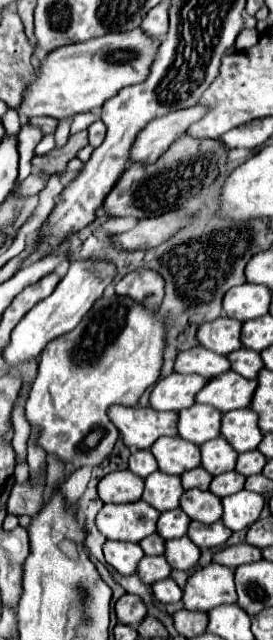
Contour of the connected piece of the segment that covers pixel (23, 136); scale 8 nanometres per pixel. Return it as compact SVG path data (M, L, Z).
M28 121L22 123L22 129L18 133L18 151L20 151L20 175L16 181L24 181L30 173L32 173L32 167L30 167L30 161L34 157L34 147L44 139L44 131L40 127L34 127L30 125Z

